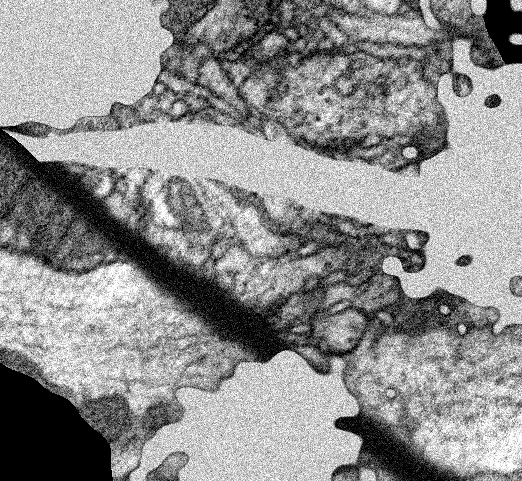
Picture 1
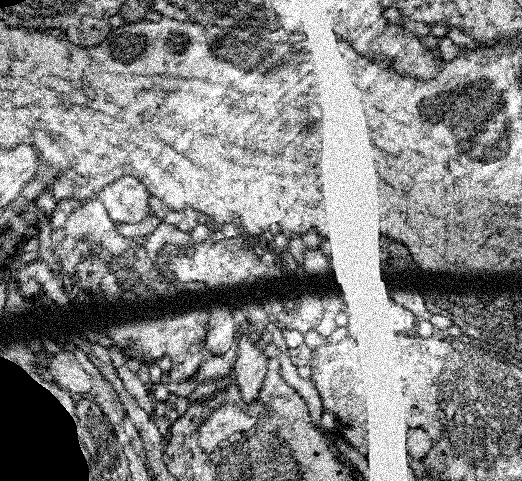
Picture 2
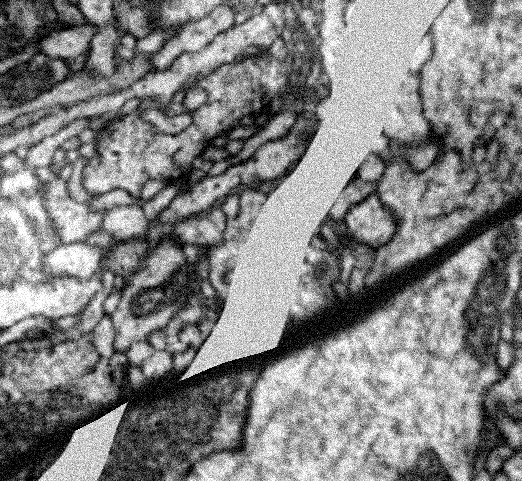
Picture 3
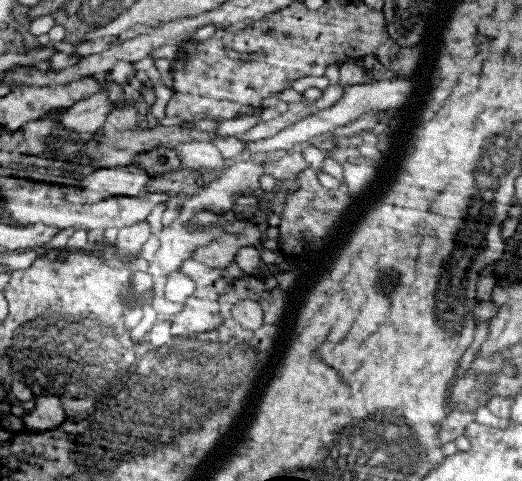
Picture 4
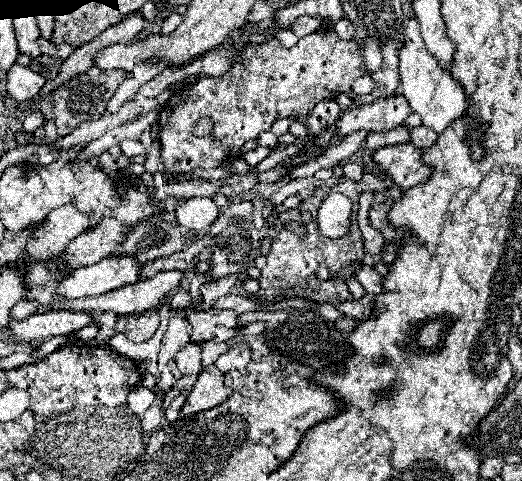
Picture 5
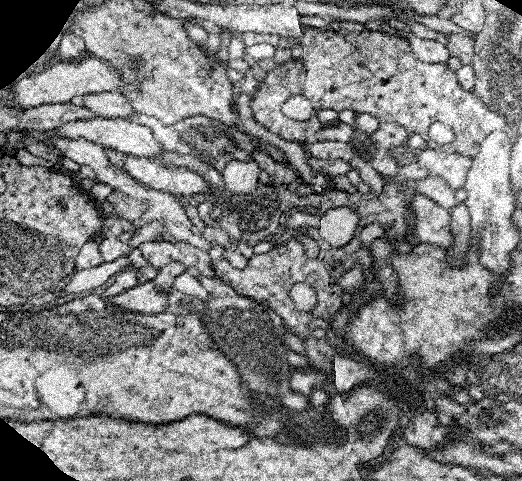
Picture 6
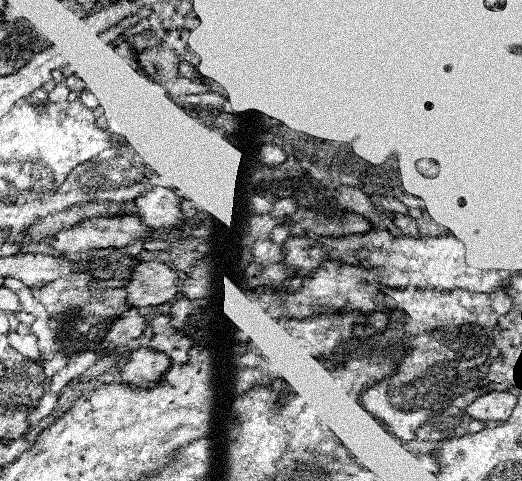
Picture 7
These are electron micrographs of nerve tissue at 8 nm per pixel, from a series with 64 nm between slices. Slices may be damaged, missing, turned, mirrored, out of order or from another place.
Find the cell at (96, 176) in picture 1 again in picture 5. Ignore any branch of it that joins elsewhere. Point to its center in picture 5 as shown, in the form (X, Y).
(189, 359)

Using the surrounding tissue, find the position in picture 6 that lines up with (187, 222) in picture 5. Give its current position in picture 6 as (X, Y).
(227, 172)

